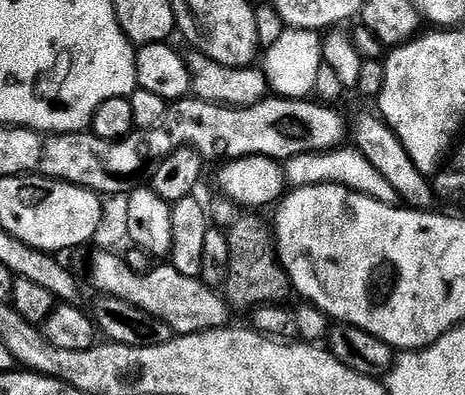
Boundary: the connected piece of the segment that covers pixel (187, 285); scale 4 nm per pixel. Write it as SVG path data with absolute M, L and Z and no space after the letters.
M99 250L91 258L91 282L100 295L128 302L164 321L176 335L200 334L206 330L221 330L233 317L226 297L215 291L214 285L203 281L202 277L190 278L181 276L169 264L156 265L149 272L142 274L129 268L126 257L110 254L107 250Z

